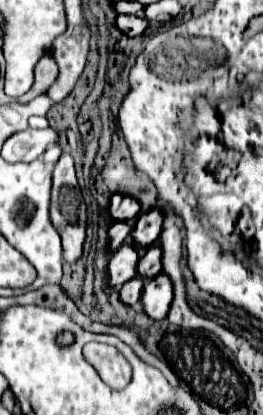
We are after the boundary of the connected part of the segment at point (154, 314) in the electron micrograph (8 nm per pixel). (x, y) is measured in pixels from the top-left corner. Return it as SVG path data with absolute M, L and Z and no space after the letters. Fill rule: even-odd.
M160 272L154 280L146 280L146 288L142 290L142 304L150 318L164 320L174 298L174 286L168 274Z

